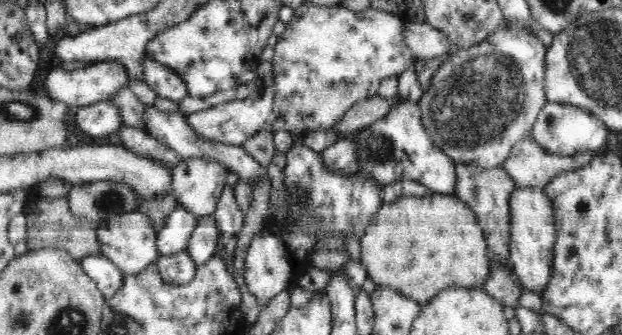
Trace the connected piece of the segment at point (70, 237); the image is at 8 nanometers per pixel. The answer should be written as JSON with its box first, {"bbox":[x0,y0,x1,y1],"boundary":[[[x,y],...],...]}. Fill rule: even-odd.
{"bbox":[25,226,100,262],"boundary":[[[95,226],[92,229],[27,229],[25,240],[28,250],[66,250],[79,262],[89,255],[100,254]]]}

